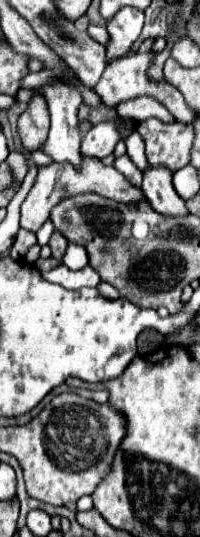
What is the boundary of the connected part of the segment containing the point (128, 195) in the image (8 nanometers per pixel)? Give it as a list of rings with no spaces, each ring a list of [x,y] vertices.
[[[83,156],[81,168],[73,168],[73,164],[51,162],[49,166],[39,166],[37,180],[21,206],[21,228],[37,232],[43,226],[43,222],[49,218],[53,206],[57,206],[67,196],[77,196],[77,194],[87,194],[87,192],[95,192],[99,196],[105,196],[105,198],[111,198],[117,202],[125,202],[125,204],[145,198],[141,188],[135,188],[133,184],[129,184],[125,180],[125,176],[121,176],[121,172],[117,172],[113,166],[105,166],[97,158]]]

